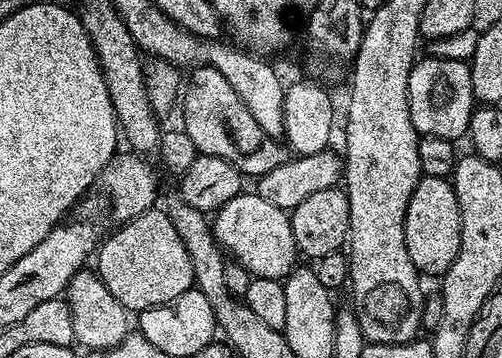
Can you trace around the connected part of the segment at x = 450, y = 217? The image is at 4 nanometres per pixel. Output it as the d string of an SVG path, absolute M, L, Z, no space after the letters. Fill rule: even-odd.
M423 175L413 197L409 197L409 209L405 213L405 249L409 249L409 261L424 276L441 277L453 265L461 249L461 213L457 205L455 188L447 179Z

